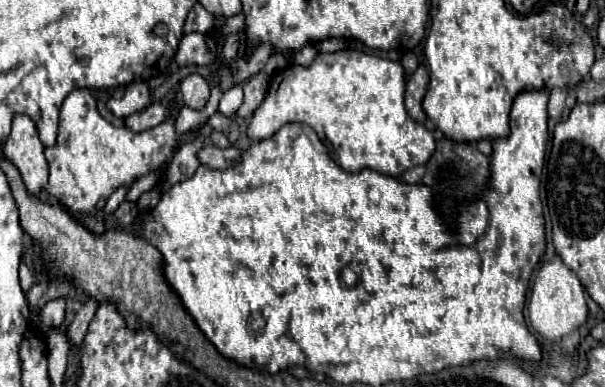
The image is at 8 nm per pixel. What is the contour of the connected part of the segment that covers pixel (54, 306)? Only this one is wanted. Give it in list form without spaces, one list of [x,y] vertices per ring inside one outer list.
[[[56,298],[44,306],[38,320],[50,328],[60,328],[64,324],[64,318],[66,318],[66,300]]]

